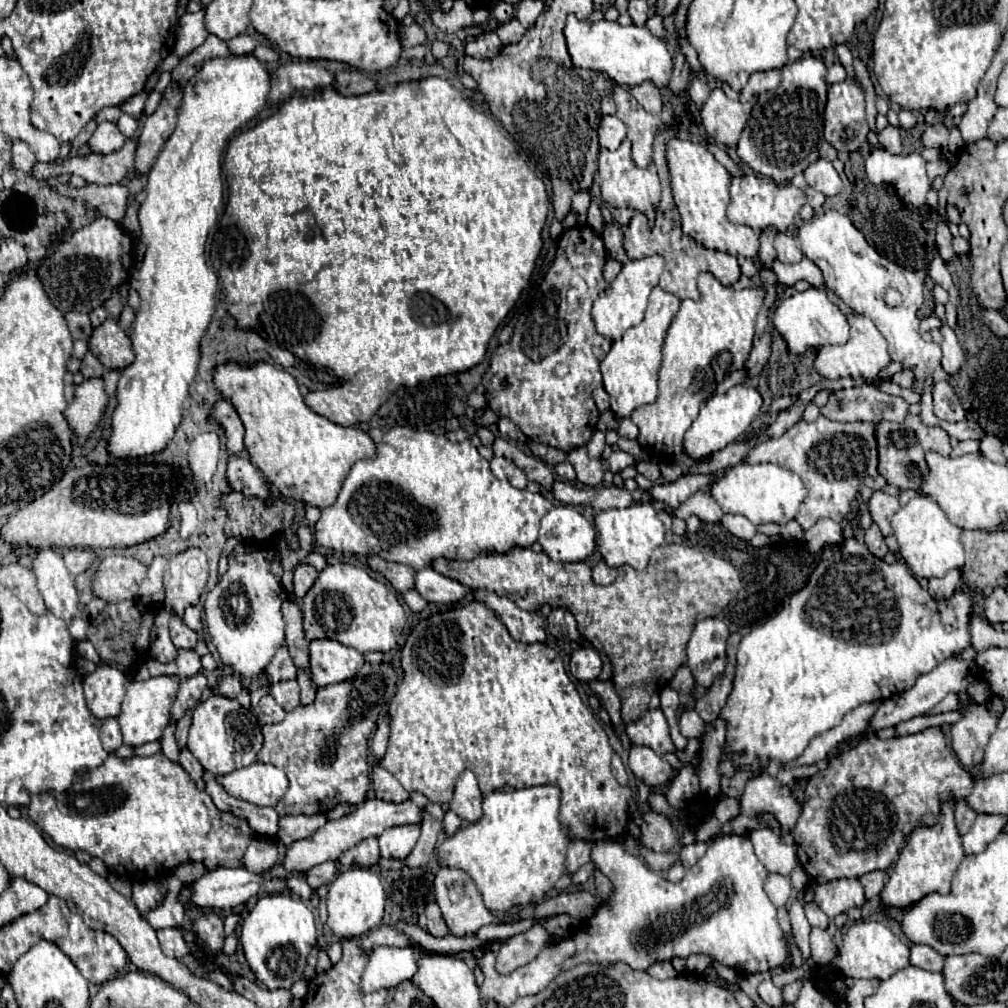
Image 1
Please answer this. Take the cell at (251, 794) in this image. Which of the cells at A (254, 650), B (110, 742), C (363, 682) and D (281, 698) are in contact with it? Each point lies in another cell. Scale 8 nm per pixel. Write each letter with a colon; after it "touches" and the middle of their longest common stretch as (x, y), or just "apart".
A: apart
B: apart
C: touches (284, 773)
D: apart

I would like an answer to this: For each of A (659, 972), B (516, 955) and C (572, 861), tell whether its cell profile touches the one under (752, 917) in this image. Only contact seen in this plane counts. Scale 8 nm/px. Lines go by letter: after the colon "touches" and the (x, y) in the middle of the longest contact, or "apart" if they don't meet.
A: touches (658, 962)
B: touches (518, 966)
C: touches (591, 850)

